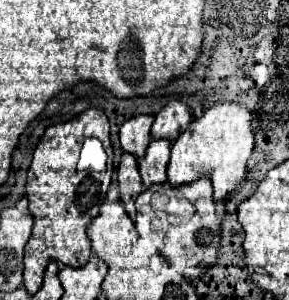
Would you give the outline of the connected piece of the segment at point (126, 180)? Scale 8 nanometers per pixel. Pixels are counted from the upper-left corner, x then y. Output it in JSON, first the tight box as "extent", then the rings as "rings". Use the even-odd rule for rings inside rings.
{"extent":[117,152,145,218],"rings":[[[127,152],[121,156],[121,164],[117,170],[119,182],[119,198],[125,204],[129,218],[135,218],[135,200],[145,190],[141,184],[141,176],[137,172],[137,158],[129,156]]]}

